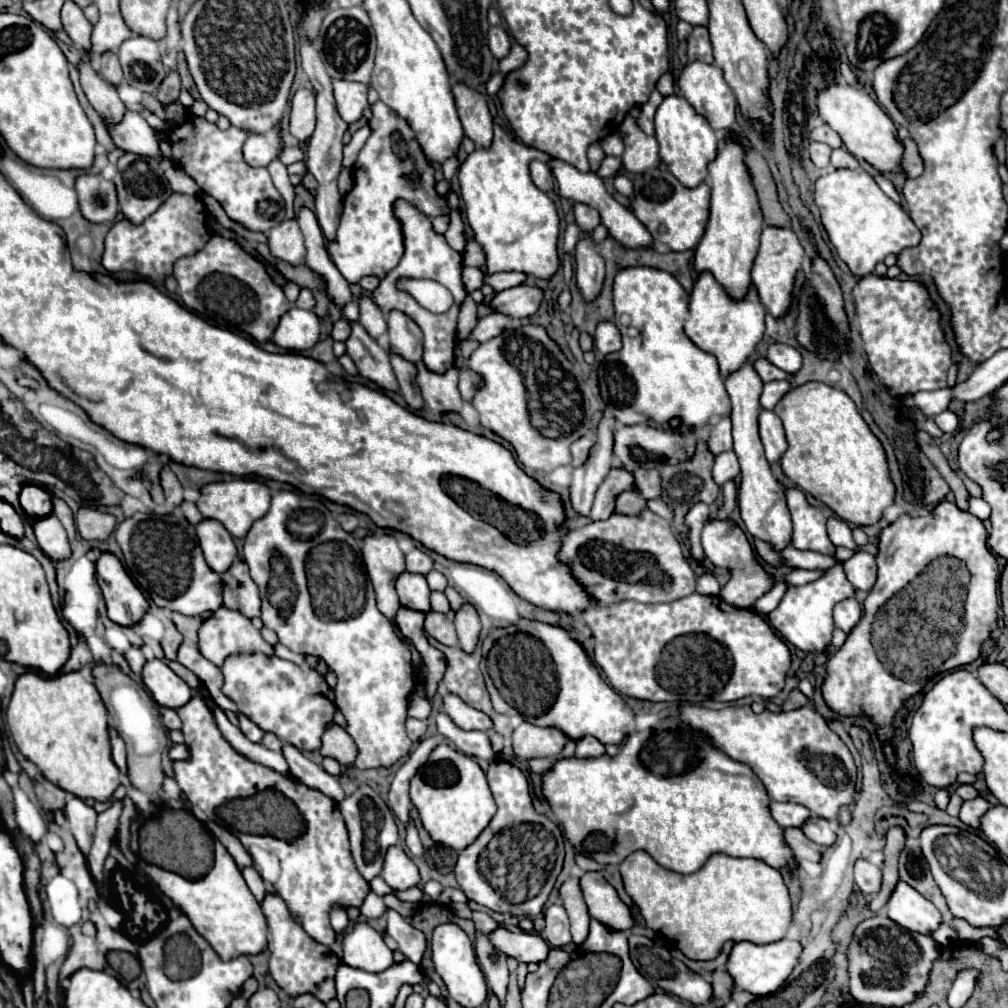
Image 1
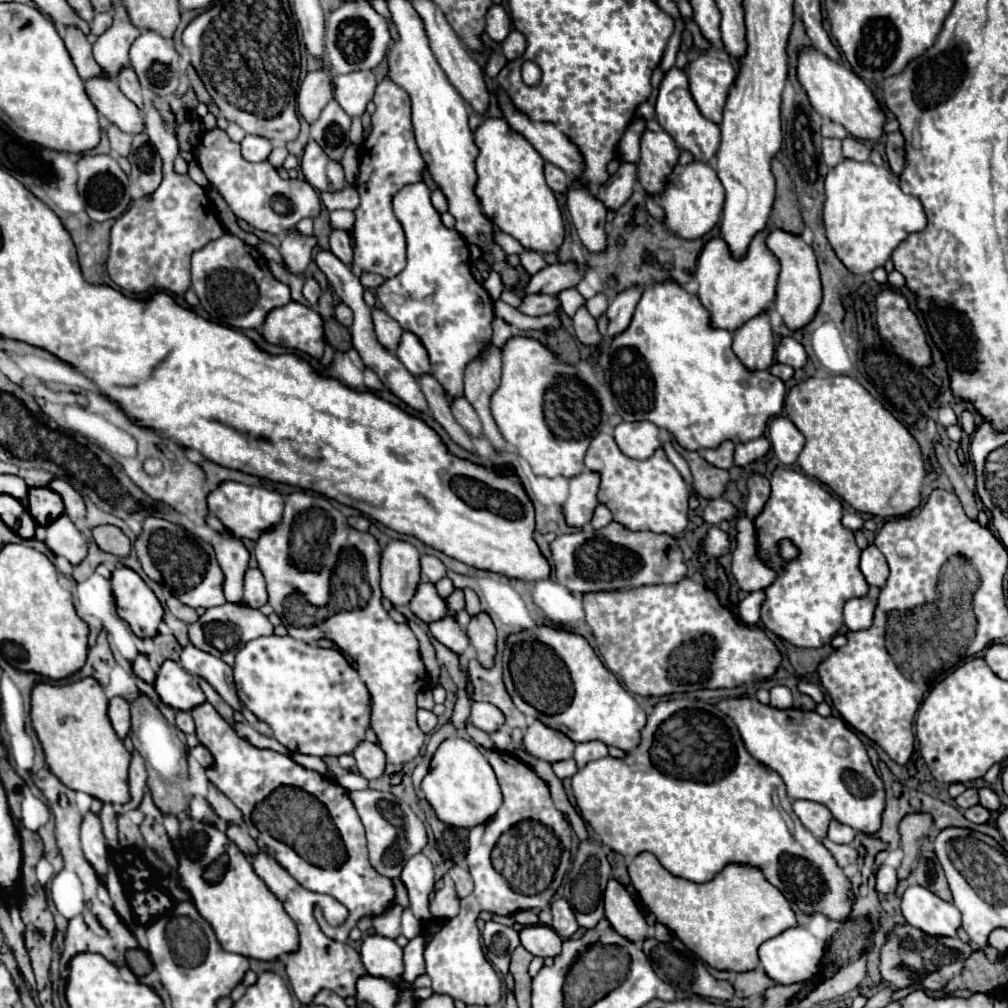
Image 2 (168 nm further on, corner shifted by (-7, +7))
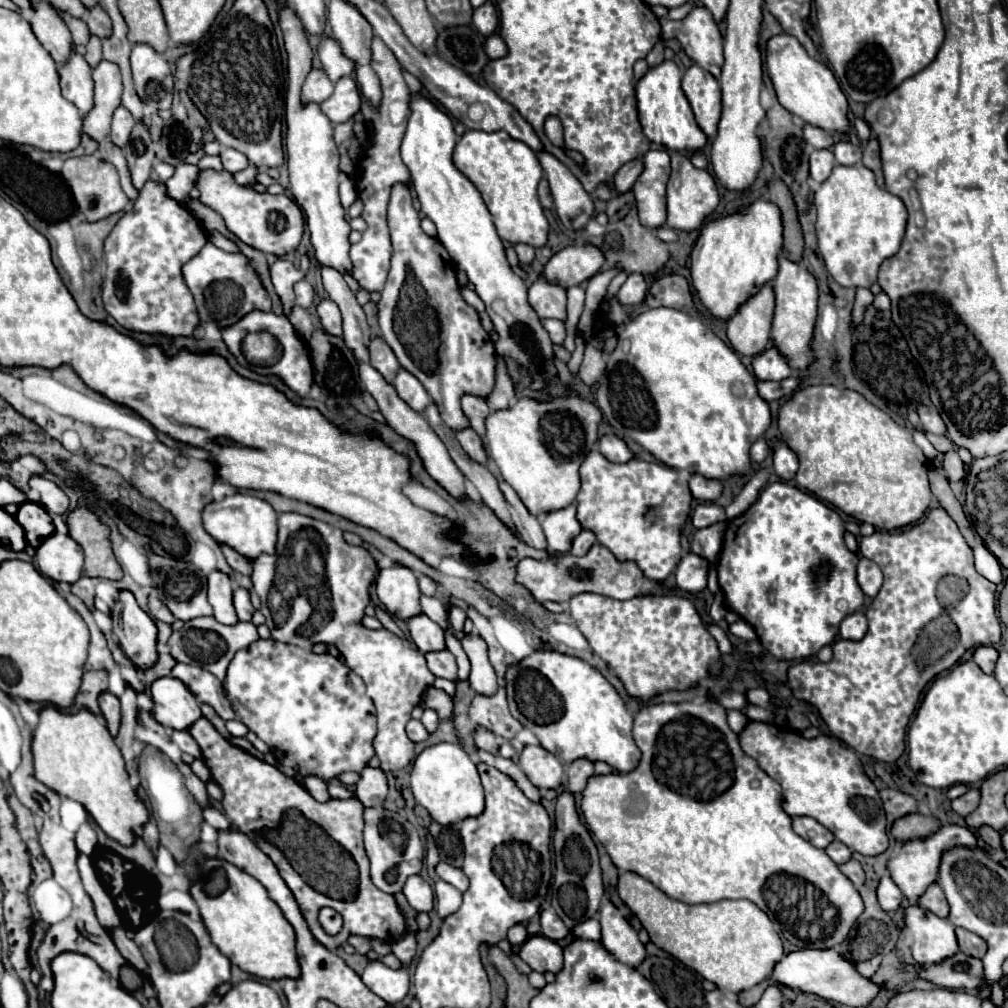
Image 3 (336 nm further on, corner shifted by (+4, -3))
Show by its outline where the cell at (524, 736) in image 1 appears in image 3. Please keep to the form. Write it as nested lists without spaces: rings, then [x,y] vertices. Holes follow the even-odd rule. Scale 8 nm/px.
[[[525,746],[519,756],[519,766],[537,788],[557,790],[563,778],[563,764],[541,746]]]

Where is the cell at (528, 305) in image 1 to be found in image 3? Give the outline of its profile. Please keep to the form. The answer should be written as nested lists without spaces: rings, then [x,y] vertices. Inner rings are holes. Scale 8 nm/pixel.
[[[593,244],[567,246],[545,264],[545,278],[563,288],[579,286],[605,266],[601,248]]]

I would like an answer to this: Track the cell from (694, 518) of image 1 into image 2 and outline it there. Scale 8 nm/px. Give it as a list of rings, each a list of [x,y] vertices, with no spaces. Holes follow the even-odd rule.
[[[722,498],[710,500],[708,506],[704,508],[704,514],[702,514],[702,518],[706,522],[714,524],[714,526],[718,526],[718,522],[722,522],[722,520],[730,520],[732,516],[736,516],[736,508],[730,502],[722,500]]]

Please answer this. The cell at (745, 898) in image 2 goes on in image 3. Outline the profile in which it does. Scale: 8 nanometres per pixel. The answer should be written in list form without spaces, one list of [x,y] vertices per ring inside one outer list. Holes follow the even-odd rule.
[[[623,872],[619,876],[617,892],[641,920],[657,948],[669,952],[721,990],[737,994],[753,988],[769,978],[775,964],[783,958],[781,938],[773,922],[753,902],[719,900],[711,904],[683,904],[671,900],[649,880],[633,872]]]

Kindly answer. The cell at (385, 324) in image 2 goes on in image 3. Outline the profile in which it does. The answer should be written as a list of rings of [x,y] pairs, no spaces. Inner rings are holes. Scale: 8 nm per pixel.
[[[375,338],[371,340],[369,352],[371,352],[371,366],[391,384],[399,372],[399,362],[395,354],[391,354],[391,348],[381,338]]]

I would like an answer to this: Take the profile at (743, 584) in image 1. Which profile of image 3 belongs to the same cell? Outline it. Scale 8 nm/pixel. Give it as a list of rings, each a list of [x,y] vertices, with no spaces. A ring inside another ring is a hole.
[[[689,552],[681,558],[677,570],[675,570],[675,582],[677,588],[689,594],[699,594],[707,588],[707,562],[699,558],[697,554]]]

